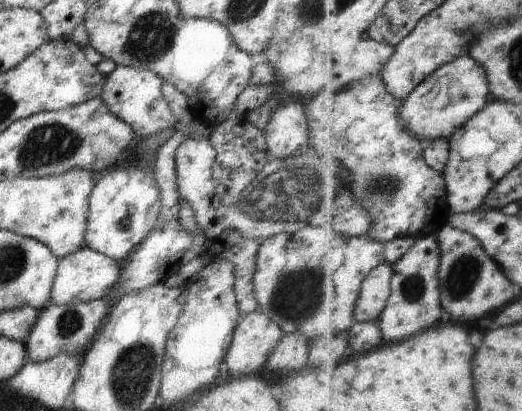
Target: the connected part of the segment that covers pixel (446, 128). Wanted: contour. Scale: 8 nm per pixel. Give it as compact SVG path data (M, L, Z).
M472 55L441 66L410 95L401 110L401 119L408 131L420 139L424 146L431 142L451 138L472 117L489 105L493 88L485 66Z

